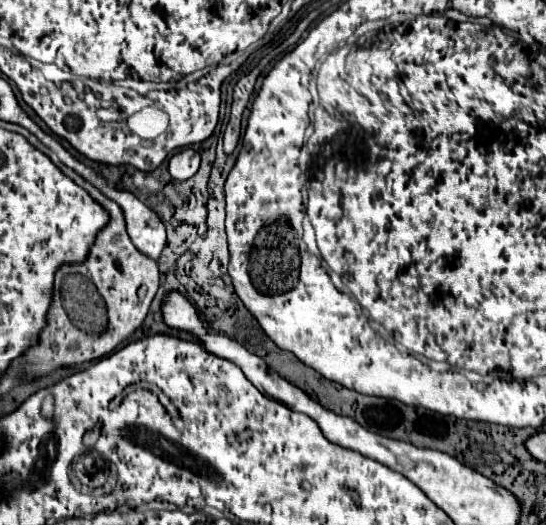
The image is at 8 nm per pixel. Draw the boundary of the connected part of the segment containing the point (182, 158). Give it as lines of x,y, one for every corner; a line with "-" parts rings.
182,149
168,163
168,173
176,181
190,179
200,167
200,155
194,149

